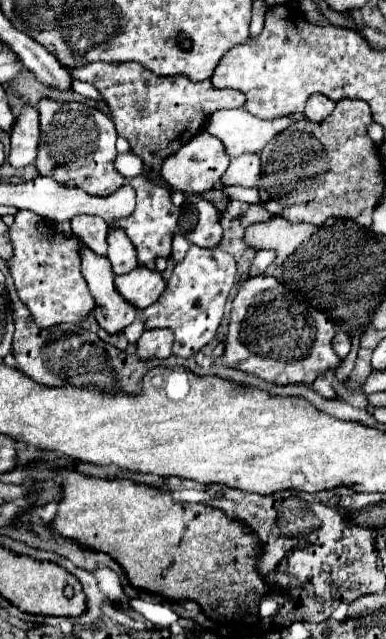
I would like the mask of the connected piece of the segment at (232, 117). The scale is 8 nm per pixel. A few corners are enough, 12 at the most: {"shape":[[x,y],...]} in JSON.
{"shape":[[244,108],[214,112],[208,132],[230,158],[262,148],[300,114],[260,120]]}

